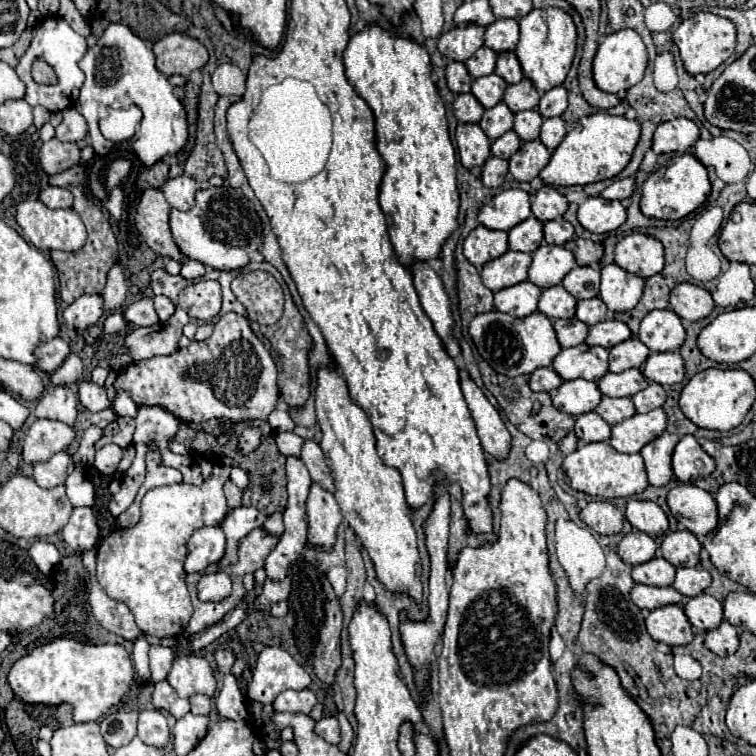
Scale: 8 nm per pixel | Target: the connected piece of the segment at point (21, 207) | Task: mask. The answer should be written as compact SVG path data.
M24 200L18 204L16 222L24 232L24 238L34 244L38 250L64 250L64 252L76 252L86 242L86 228L80 220L80 216L72 210L50 210L40 200Z

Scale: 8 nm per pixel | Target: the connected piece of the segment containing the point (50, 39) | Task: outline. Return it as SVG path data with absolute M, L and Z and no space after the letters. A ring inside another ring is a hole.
M50 16L46 18L36 30L34 30L34 38L32 38L32 44L28 48L28 52L22 56L20 64L16 66L16 72L20 76L20 80L26 84L26 102L30 106L44 106L48 108L50 112L58 112L58 110L64 110L68 106L74 106L76 100L78 100L78 94L80 94L80 88L84 84L84 72L80 70L78 62L84 58L88 50L88 44L86 44L86 38L80 36L78 32L74 32L66 20L62 20L60 16ZM36 58L44 58L56 72L58 76L58 84L54 86L42 86L42 84L36 84L30 76L30 70L32 70L32 62Z

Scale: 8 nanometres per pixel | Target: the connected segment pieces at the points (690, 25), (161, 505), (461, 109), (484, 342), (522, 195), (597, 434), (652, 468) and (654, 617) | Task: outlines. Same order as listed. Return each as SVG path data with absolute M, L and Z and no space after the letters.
M696 12L692 18L686 18L672 34L676 46L680 48L680 58L688 74L708 74L716 70L736 48L736 28L732 20L722 18L712 12Z
M214 466L212 478L204 480L204 484L170 484L170 486L158 486L146 492L142 498L142 518L132 528L116 528L106 540L102 540L98 548L98 570L96 578L104 592L118 602L124 602L130 612L134 614L134 620L138 628L144 634L156 636L156 638L172 638L184 632L184 628L190 622L190 594L186 588L186 572L184 572L184 560L188 556L188 540L196 528L204 526L220 526L220 520L230 512L224 496L224 482L230 476L230 466Z
M458 94L452 104L452 110L460 122L480 122L484 114L484 106L472 94Z
M498 310L484 312L470 322L470 336L472 336L480 356L488 364L498 374L512 376L512 378L522 376L522 374L532 374L536 368L542 368L542 366L550 366L552 360L562 350L550 318L544 316L542 312L534 312L524 318L512 318Z
M510 188L502 190L496 194L492 200L488 200L480 214L478 220L482 226L490 230L512 230L516 224L524 222L530 218L530 194L520 190L520 188Z
M586 412L576 418L576 436L584 442L602 442L610 438L610 424L596 412Z
M664 432L650 444L646 444L640 452L640 456L646 462L646 472L648 472L648 482L652 486L666 486L672 478L672 452L674 446L678 444L676 434Z
M662 606L652 610L646 618L646 626L656 642L664 642L668 646L682 646L694 638L692 624L680 606Z

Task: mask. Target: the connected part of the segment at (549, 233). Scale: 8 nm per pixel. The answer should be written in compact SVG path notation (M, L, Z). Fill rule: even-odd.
M562 218L558 220L550 220L544 224L544 240L548 244L566 244L570 238L574 236L574 226Z

